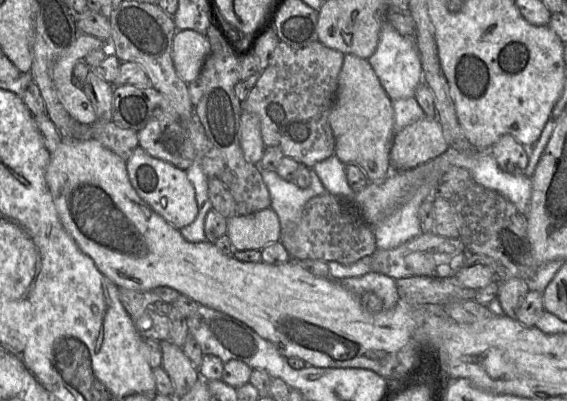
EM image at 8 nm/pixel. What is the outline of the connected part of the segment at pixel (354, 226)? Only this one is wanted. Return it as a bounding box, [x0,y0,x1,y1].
[280,192,377,265]

